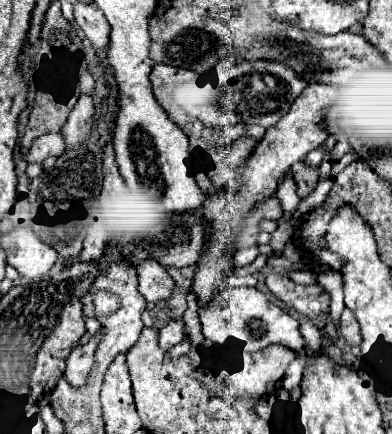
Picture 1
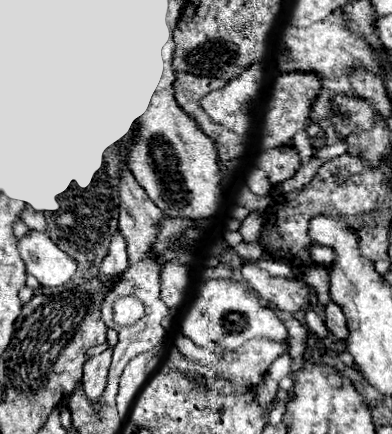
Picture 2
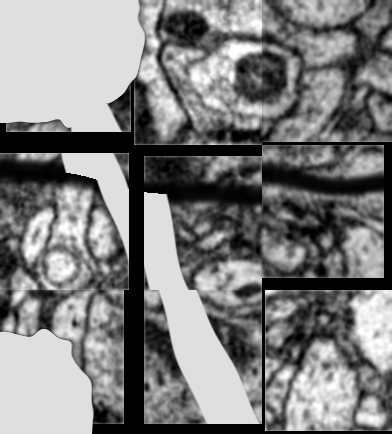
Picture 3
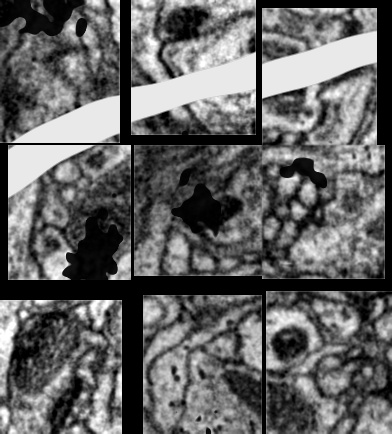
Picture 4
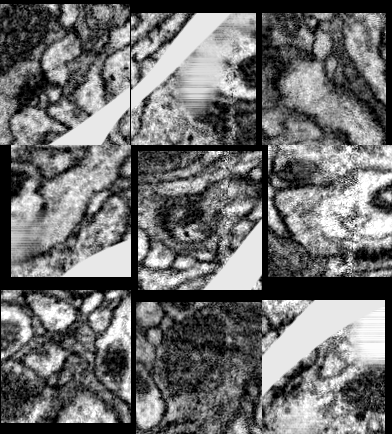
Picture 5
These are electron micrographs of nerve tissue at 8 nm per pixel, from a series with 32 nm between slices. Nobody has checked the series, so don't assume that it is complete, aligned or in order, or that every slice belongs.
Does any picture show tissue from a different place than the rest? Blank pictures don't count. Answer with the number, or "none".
none

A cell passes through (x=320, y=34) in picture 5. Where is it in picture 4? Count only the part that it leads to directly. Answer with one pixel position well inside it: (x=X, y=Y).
(x=90, y=37)

